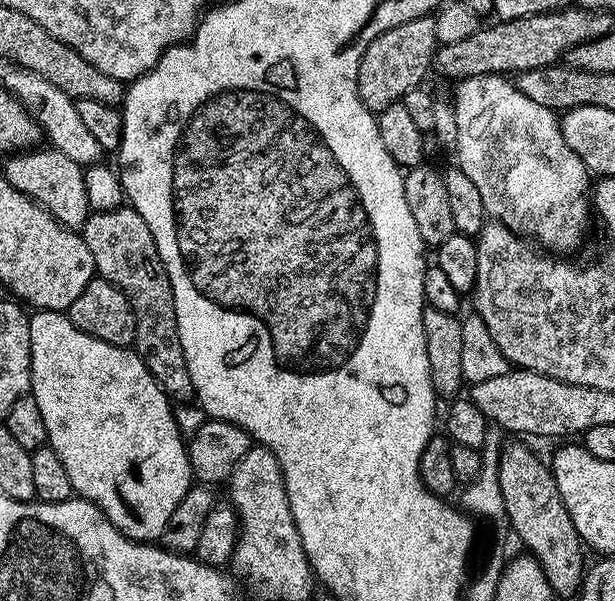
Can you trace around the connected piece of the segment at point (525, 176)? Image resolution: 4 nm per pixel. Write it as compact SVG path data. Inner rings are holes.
M503 74L461 79L455 84L455 87L456 99L454 98L452 108L458 121L458 141L454 144L454 152L456 151L457 157L460 158L459 170L464 171L466 177L470 177L470 181L474 181L474 186L478 189L479 195L482 196L485 212L495 222L506 225L514 234L523 235L525 239L549 252L568 253L564 251L574 250L580 243L580 234L583 233L584 226L588 223L588 211L590 215L590 207L586 202L590 195L590 183L588 187L590 172L588 166L578 157L578 153L574 153L574 149L570 149L570 145L566 145L566 137L562 137L562 129L560 128L560 115L546 109L546 105L538 105L538 101L530 101L530 97L526 97L526 93L522 93L516 88L515 82L509 81Z

